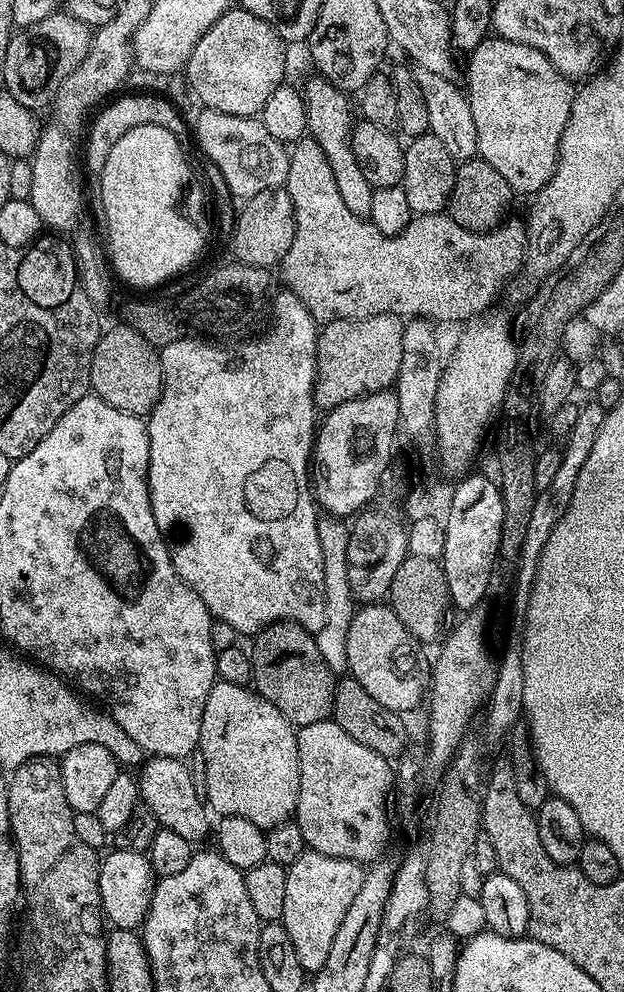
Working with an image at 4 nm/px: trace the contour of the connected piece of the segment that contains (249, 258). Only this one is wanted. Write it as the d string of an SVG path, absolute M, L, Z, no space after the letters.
M284 186L262 190L262 194L254 194L254 198L243 201L242 207L230 237L231 259L251 268L275 269L294 242L296 222L294 202L291 201L290 194Z

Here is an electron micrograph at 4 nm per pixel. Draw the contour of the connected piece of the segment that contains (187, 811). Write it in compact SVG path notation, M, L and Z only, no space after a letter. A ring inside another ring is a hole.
M151 757L139 775L141 801L157 817L159 825L198 844L212 830L212 816L185 761L179 757ZM200 795L200 797L198 796Z

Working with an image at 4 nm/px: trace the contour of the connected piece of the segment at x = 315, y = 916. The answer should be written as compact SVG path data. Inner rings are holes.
M305 850L298 862L287 869L286 898L280 920L286 934L290 934L290 942L294 942L298 962L302 962L305 973L314 974L322 970L322 966L326 966L326 957L330 955L334 934L338 934L338 926L342 926L346 910L350 910L358 890L362 890L366 868L358 860L334 858L330 854Z

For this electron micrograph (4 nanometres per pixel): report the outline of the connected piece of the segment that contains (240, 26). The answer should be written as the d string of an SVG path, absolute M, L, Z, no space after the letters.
M233 6L198 38L198 46L194 46L186 65L186 75L205 108L256 118L270 94L285 83L288 56L284 48L286 42L266 21L244 8Z

